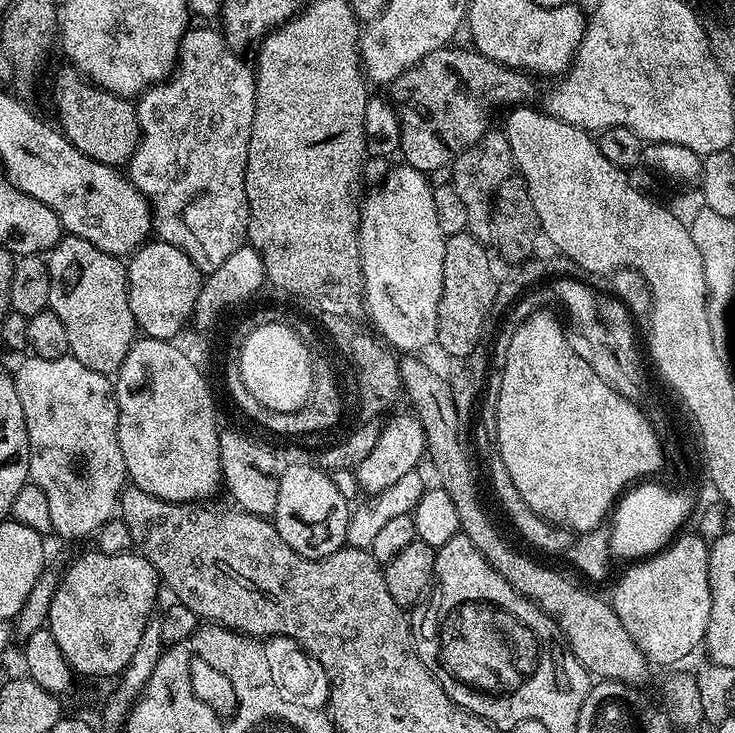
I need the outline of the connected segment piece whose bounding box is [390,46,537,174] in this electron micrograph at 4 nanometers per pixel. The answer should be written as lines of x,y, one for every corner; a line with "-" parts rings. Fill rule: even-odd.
445,46
426,54
426,58
422,58
419,64
403,72
390,85
390,91
392,91
390,99
400,115
399,155
401,157
404,155
403,163
425,174
438,170
438,166
451,164
456,157
462,155
470,146
477,144
484,137
484,133
489,131
490,124
484,117
484,108
468,85
471,80
484,80
484,100
492,108
498,107
499,104
523,105
531,101
528,99
536,92
535,82
537,81
529,73
517,72
516,69
494,62
475,50
455,52
453,48

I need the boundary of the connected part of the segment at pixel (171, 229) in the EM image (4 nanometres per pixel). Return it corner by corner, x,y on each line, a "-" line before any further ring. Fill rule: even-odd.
189,27
180,43
180,53
176,59
176,67
172,69
167,80
161,80
150,88
144,89
136,104
136,113
140,123
140,141
134,150
132,159
126,165
126,175
140,193
148,199
152,208
152,227
155,235
170,246
178,246
194,262
194,266
202,274
218,270
234,250
242,247
248,230
248,199
246,198
246,158
250,150
250,130
254,122
254,106
256,105
256,78
253,69
243,60
241,53
224,39
223,31
212,28

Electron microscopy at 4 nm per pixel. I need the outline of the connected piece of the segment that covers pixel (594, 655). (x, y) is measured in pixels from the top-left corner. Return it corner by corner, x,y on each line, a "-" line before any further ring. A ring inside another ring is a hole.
418,358
400,360
400,387
403,395
408,395
412,403
411,411
419,420
426,442
426,456
436,467
440,475
439,487
450,494
455,509
458,510
460,532
514,586
520,596
525,596
537,604
546,615
552,617
560,627
560,633
568,641
572,652
580,665
593,677
601,681
615,680
622,684
644,686
648,680
650,661
638,650
634,638
626,634
626,628
618,618
607,599
599,600
592,592
571,584
560,572
551,572
546,565
536,565
528,556
523,556
516,548
511,548
500,537
498,529
492,525
484,504
480,501
480,492
476,489
476,476
472,473
472,464
468,461
468,452
464,449
465,441
461,437
462,412
456,405
454,388
440,376
434,376
430,369

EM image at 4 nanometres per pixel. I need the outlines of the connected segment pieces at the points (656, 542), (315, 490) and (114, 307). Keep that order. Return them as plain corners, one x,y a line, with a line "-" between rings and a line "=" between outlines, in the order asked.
646,480
629,487
618,499
610,516
610,540
613,559
628,560
624,562
638,562
649,556
663,551
668,547
677,534
683,529
682,524
689,518
690,512
696,504
695,489
684,489
680,486
670,488
656,480
=
288,464
285,468
283,465
278,482
278,504
271,519
290,550
311,560
321,560
345,547
350,500
342,496
325,469
312,464
=
65,235
47,253
50,270
50,302
48,308
66,326
70,337
68,351
82,366
111,377
122,366
130,346
138,338
136,319
130,310
128,269
118,256
90,246
86,238

